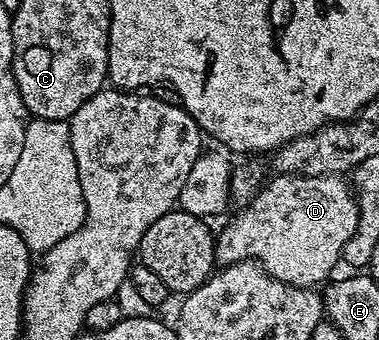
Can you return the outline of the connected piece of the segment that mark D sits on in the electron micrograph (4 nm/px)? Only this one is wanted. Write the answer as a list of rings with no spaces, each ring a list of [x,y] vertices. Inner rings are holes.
[[[279,175],[271,178],[273,181],[263,186],[253,201],[248,202],[239,210],[240,214],[225,227],[216,237],[216,260],[221,266],[233,265],[236,261],[255,261],[264,266],[265,271],[274,279],[278,279],[287,285],[293,285],[295,289],[310,289],[325,284],[337,272],[336,264],[341,264],[344,256],[346,243],[350,243],[350,235],[358,227],[358,203],[353,186],[343,176],[333,175],[330,177],[282,177]]]

